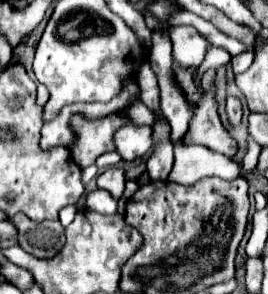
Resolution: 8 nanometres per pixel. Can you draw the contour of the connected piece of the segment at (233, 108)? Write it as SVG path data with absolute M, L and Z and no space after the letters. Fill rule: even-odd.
M228 98L226 100L226 114L228 114L228 120L230 120L230 124L240 124L240 118L242 118L242 104L240 104L240 100L238 98Z

